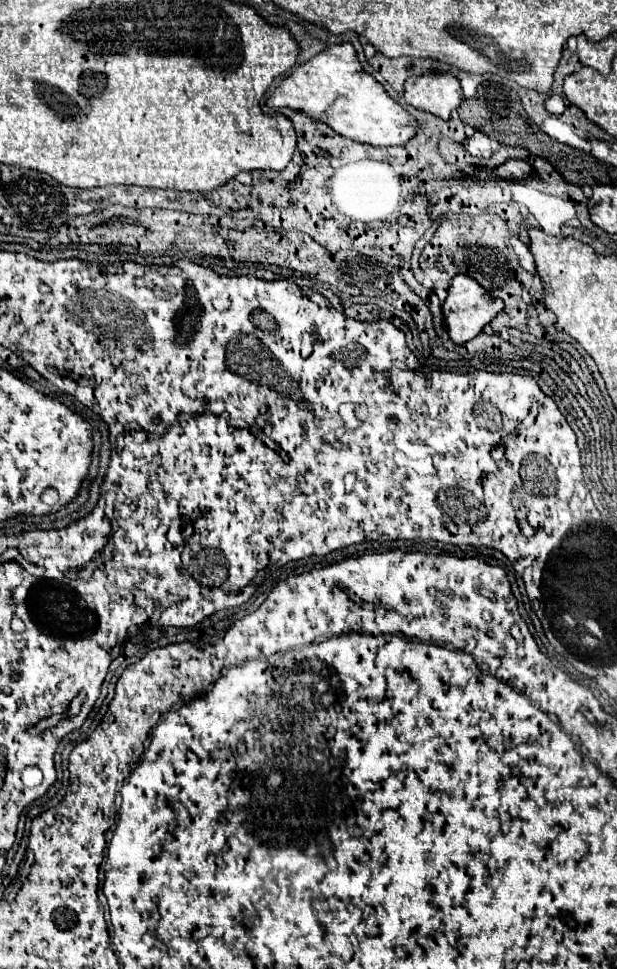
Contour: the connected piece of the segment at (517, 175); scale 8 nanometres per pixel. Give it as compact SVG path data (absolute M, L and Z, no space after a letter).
M512 159L512 161L504 163L502 167L490 171L490 173L496 175L498 179L522 179L522 177L528 177L528 175L532 173L532 169L530 169L528 163L524 163L524 161L514 161L514 159Z

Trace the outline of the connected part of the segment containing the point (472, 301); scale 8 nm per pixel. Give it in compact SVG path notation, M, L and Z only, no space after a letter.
M456 275L450 283L448 289L448 297L442 303L442 315L444 315L444 327L450 335L450 341L454 341L454 345L464 345L468 343L472 337L476 337L484 325L488 325L498 311L502 311L504 303L502 299L492 297L484 287L480 287L472 277L468 275Z

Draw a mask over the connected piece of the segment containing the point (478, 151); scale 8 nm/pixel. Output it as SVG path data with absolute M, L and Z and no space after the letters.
M476 131L474 137L466 141L466 149L468 149L474 157L484 157L484 159L486 159L486 157L492 155L490 139L488 139L484 133L480 133L480 131Z

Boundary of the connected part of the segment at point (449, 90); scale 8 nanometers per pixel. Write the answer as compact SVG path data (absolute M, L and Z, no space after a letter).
M450 73L408 77L404 83L404 99L408 105L428 111L444 121L464 101L460 81Z

